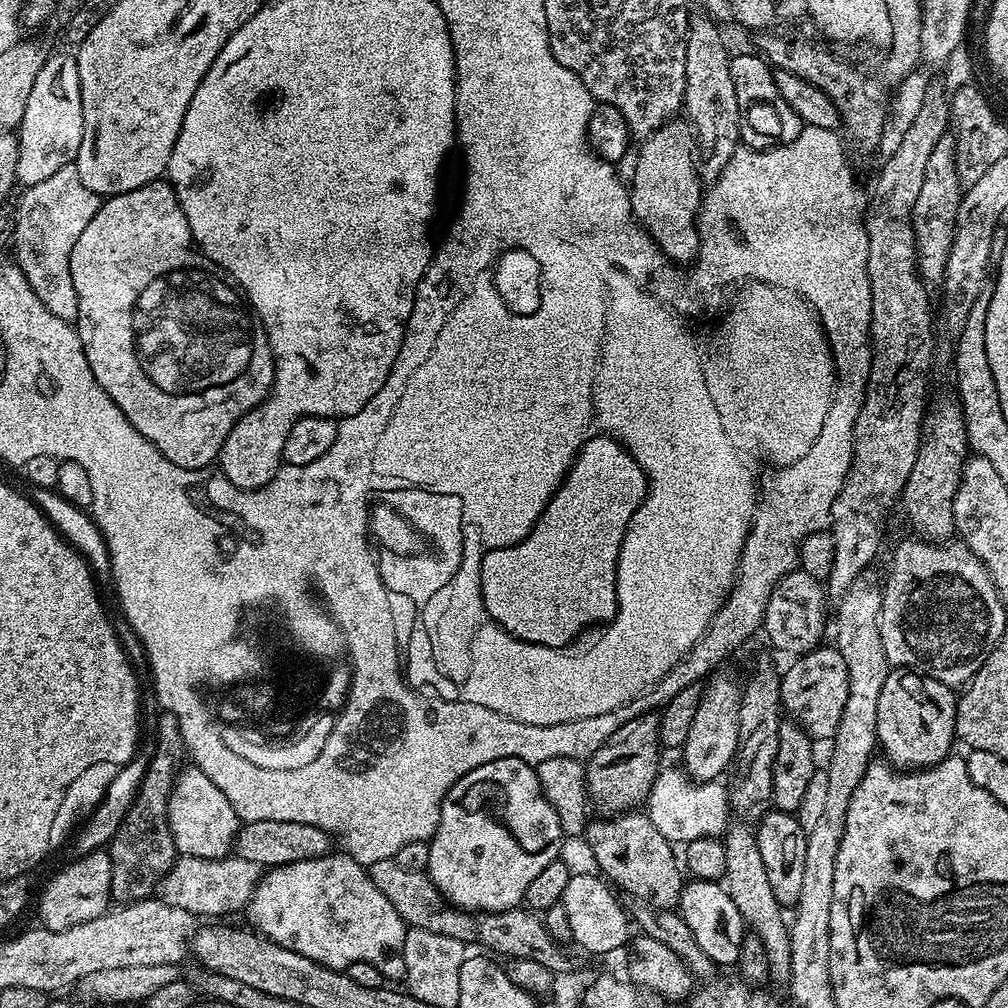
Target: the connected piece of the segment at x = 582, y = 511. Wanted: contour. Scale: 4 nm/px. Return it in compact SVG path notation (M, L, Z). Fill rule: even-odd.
M607 434L599 435L589 435L584 443L579 445L578 451L575 453L575 457L564 475L564 479L560 482L560 487L548 499L548 505L544 508L543 514L538 518L538 522L530 530L527 538L508 548L492 548L484 555L480 563L482 602L486 606L490 618L495 624L507 630L515 640L525 640L544 650L561 648L571 644L581 632L593 626L607 625L609 622L617 619L616 563L618 562L618 554L620 553L620 547L624 541L630 518L634 518L638 506L644 501L645 496L648 495L648 480L645 478L643 470L638 466L636 459L625 450L619 440L614 440Z

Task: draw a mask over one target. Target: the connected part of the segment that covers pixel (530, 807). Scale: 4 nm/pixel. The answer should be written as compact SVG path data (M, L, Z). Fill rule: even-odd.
M498 758L494 762L486 762L474 770L470 770L446 794L446 798L440 807L440 821L436 827L436 833L427 841L430 850L430 862L428 863L428 876L434 882L434 886L456 908L464 908L468 912L505 912L511 908L518 908L524 904L526 889L530 881L537 876L550 862L554 862L561 855L560 840L565 839L562 826L558 822L558 814L554 814L554 808L542 794L542 786L536 777L536 769L533 765L522 762L518 758Z

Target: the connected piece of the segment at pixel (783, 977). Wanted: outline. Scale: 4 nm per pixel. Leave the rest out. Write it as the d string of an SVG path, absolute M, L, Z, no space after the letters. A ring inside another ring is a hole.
M733 819L729 821L728 828L722 839L726 850L725 888L731 896L731 901L737 906L738 912L742 914L744 923L749 928L749 931L759 938L766 949L769 981L771 983L774 982L780 988L785 987L792 973L790 970L789 925L787 924L786 916L784 920L783 907L774 898L774 892L770 887L770 880L766 875L766 866L763 865L762 854L759 853L755 831L750 826L748 828L744 823Z

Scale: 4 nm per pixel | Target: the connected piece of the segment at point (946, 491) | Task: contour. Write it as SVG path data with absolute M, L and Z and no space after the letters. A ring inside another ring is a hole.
M944 396L936 405L931 405L926 416L926 427L920 434L920 449L914 462L914 470L910 470L910 478L906 478L906 486L902 493L904 516L913 528L917 537L929 542L944 542L955 533L954 526L954 494L958 490L960 475L964 469L964 462L969 455L968 431L964 425L964 412L960 409L959 399Z

